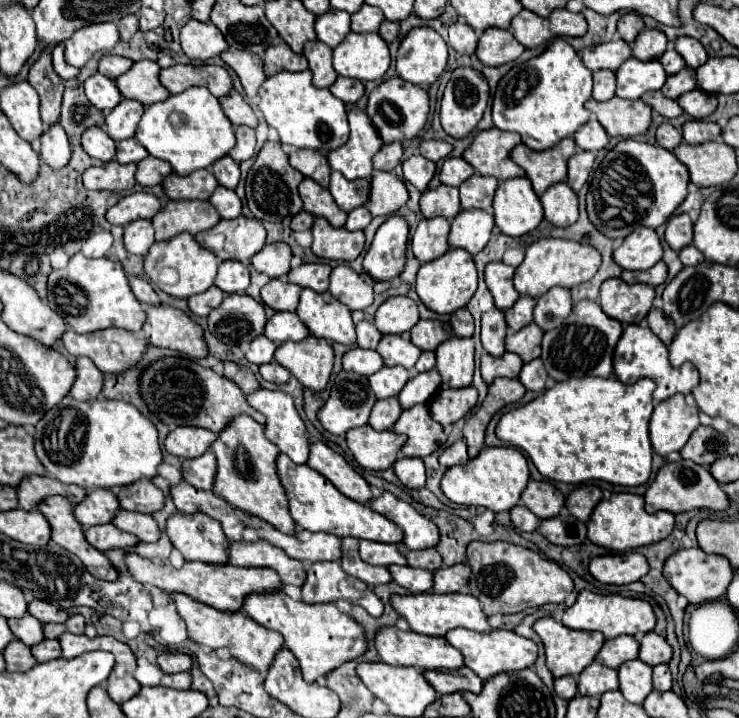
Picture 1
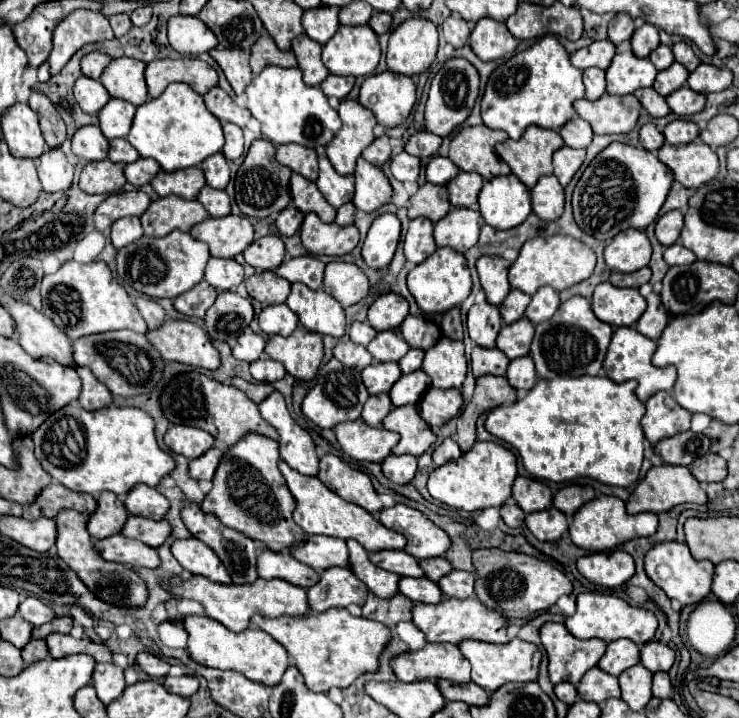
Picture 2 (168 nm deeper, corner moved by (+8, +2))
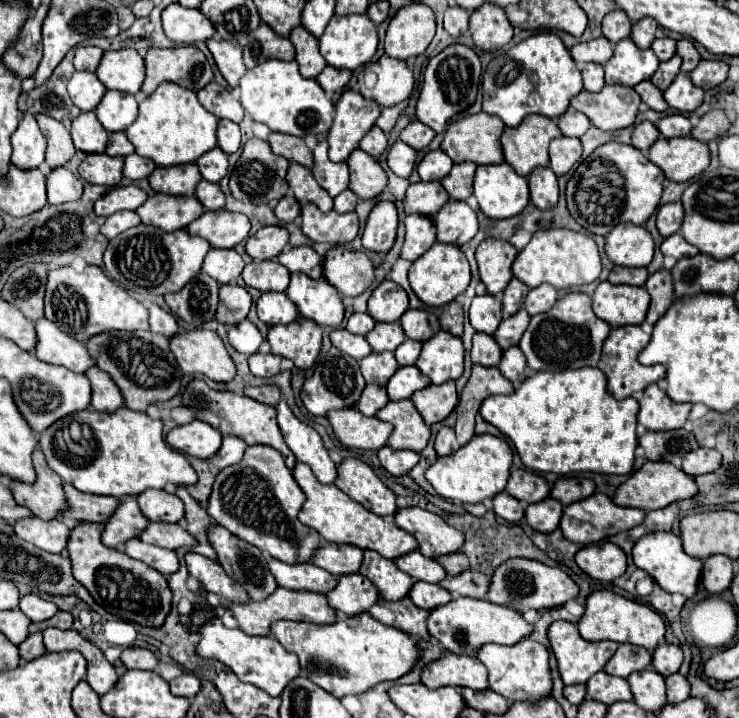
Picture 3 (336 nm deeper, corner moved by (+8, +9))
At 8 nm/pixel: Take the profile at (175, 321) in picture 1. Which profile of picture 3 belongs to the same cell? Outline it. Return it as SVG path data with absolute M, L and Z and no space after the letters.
M182 330L170 338L170 350L186 374L204 374L216 382L230 382L236 374L234 362L214 330Z

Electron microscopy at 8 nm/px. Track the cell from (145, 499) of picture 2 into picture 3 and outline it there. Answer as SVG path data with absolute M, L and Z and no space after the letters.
M146 490L140 494L138 504L142 514L154 522L180 522L184 516L182 500L166 490Z

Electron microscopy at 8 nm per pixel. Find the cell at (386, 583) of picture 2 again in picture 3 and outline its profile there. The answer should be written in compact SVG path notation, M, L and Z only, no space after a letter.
M372 550L364 552L360 574L366 576L380 590L380 596L384 600L404 598L408 594L410 586L414 584L414 580L408 574L404 574L402 570L398 570L392 560L386 560L384 556L380 556Z

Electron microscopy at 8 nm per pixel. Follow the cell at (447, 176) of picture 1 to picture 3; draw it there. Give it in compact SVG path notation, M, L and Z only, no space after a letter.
M432 150L424 156L424 160L418 164L418 174L424 182L430 180L442 180L452 170L452 160L442 150Z

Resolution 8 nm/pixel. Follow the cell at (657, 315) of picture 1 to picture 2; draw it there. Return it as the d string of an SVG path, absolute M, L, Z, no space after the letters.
M650 293L646 297L648 301L648 307L644 311L644 315L640 317L640 321L636 323L636 329L646 335L648 339L652 341L658 341L660 339L660 333L664 331L664 327L668 325L668 319L670 319L670 313L664 309L662 301L660 301L660 295L658 293Z

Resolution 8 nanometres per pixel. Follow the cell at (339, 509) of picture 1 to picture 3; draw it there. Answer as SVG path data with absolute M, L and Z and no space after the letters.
M296 462L292 470L294 480L306 494L306 502L298 514L298 520L310 528L314 528L324 540L328 542L338 542L338 544L354 544L360 546L362 550L376 550L384 558L392 560L402 554L408 554L412 550L418 550L418 542L412 534L400 530L394 522L384 520L382 516L368 512L364 506L356 504L350 496L346 496L342 490L338 490L334 484L320 484L312 470L306 464Z

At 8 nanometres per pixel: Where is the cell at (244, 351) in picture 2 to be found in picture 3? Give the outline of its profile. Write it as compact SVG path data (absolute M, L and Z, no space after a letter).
M242 320L240 324L236 324L228 330L228 340L234 350L250 356L250 354L258 352L264 338L250 320Z

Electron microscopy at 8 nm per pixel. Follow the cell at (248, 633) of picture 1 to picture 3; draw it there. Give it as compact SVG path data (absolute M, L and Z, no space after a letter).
M210 618L200 626L198 632L200 632L200 642L196 644L196 654L200 658L214 658L226 664L228 668L232 668L234 674L238 674L242 682L254 684L256 688L266 690L270 696L280 696L284 686L300 672L298 658L286 652L274 636L268 636L268 638L248 636L240 628L226 628L220 622L220 618Z

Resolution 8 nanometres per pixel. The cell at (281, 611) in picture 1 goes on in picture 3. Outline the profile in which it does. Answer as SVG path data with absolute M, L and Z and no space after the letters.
M368 612L356 618L338 616L332 626L312 626L306 622L274 622L272 636L300 658L300 674L310 678L326 692L342 698L346 694L360 694L378 682L396 680L404 676L418 658L416 642L410 634L394 626L374 620Z

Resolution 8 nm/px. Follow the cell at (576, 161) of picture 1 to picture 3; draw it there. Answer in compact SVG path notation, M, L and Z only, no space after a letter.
M556 138L550 142L550 168L556 176L564 176L582 156L582 142L578 138Z

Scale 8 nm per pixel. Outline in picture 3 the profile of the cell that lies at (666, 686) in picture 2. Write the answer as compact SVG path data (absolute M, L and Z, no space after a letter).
M678 672L666 678L666 690L668 690L668 702L682 702L690 696L688 680Z

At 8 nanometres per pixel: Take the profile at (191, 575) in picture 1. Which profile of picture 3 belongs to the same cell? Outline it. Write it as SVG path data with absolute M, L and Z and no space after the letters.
M282 586L276 588L274 594L264 598L264 602L246 602L228 606L230 614L236 618L238 628L252 636L268 636L270 624L276 620L298 620L298 622L312 622L312 624L330 624L336 620L336 612L328 606L324 594L308 594L306 590L284 590Z

